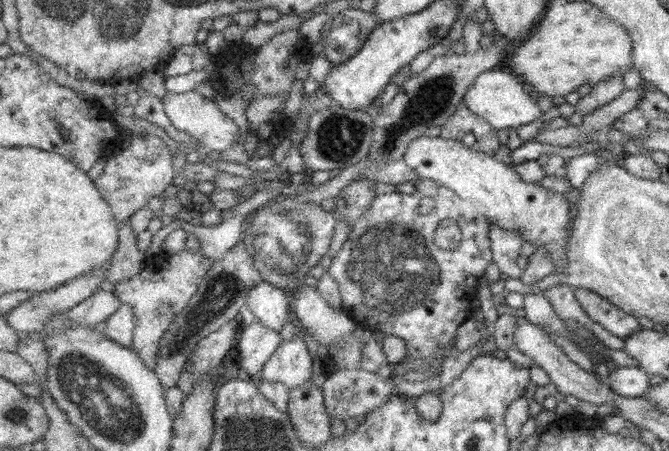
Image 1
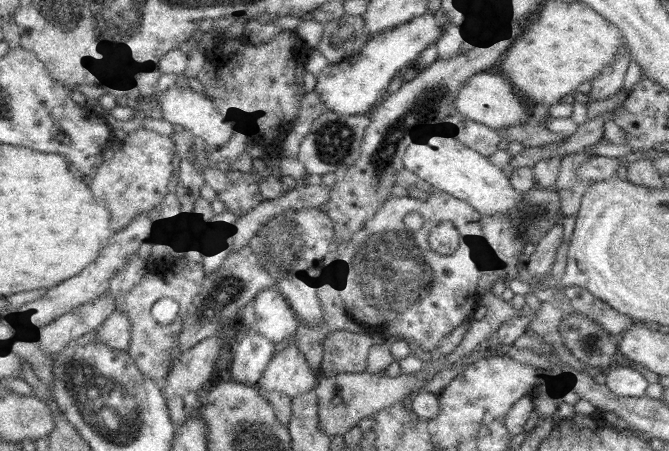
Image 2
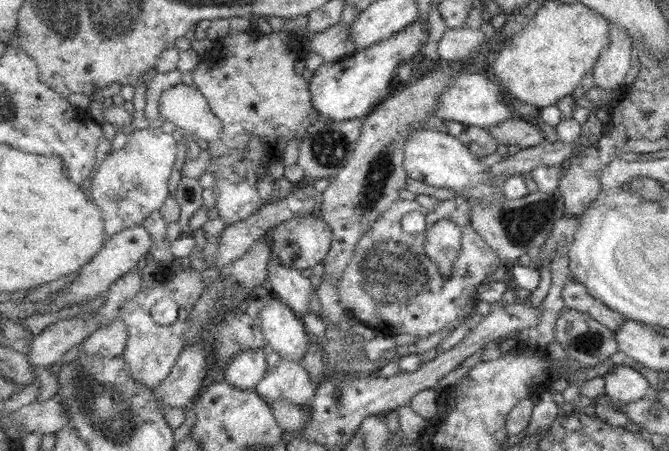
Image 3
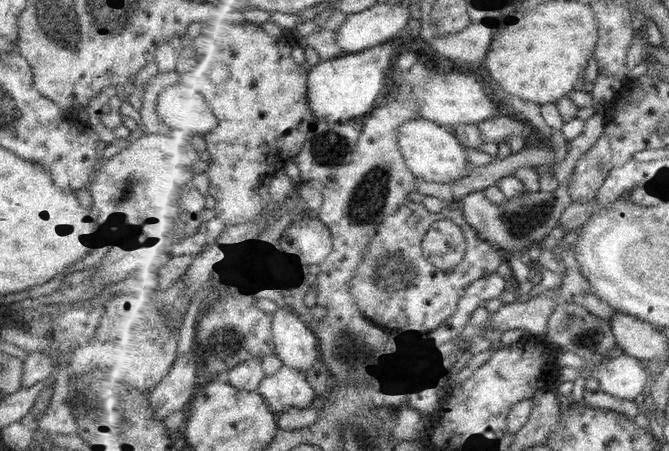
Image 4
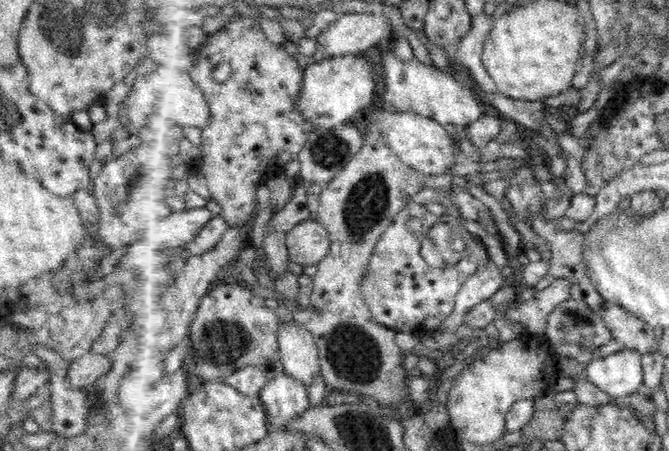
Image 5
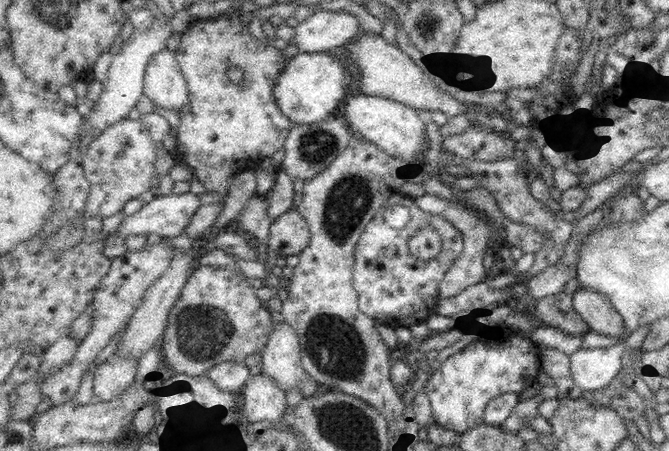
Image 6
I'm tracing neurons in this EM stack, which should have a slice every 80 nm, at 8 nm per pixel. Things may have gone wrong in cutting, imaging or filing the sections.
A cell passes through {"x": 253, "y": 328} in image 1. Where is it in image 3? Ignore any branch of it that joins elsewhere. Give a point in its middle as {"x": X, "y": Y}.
{"x": 246, "y": 371}

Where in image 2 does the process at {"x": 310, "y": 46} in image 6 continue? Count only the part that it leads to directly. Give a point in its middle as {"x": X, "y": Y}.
{"x": 397, "y": 6}

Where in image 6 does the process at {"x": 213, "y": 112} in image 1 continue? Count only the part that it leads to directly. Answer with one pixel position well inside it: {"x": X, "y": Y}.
{"x": 166, "y": 84}

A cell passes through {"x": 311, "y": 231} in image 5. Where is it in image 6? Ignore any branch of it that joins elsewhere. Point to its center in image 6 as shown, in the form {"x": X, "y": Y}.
{"x": 290, "y": 235}

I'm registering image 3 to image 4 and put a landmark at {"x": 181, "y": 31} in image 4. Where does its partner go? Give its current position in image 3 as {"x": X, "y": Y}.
{"x": 182, "y": 27}

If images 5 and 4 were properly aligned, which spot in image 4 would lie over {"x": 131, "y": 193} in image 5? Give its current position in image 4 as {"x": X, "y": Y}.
{"x": 129, "y": 191}

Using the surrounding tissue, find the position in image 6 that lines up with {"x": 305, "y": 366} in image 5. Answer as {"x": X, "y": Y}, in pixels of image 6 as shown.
{"x": 287, "y": 355}

